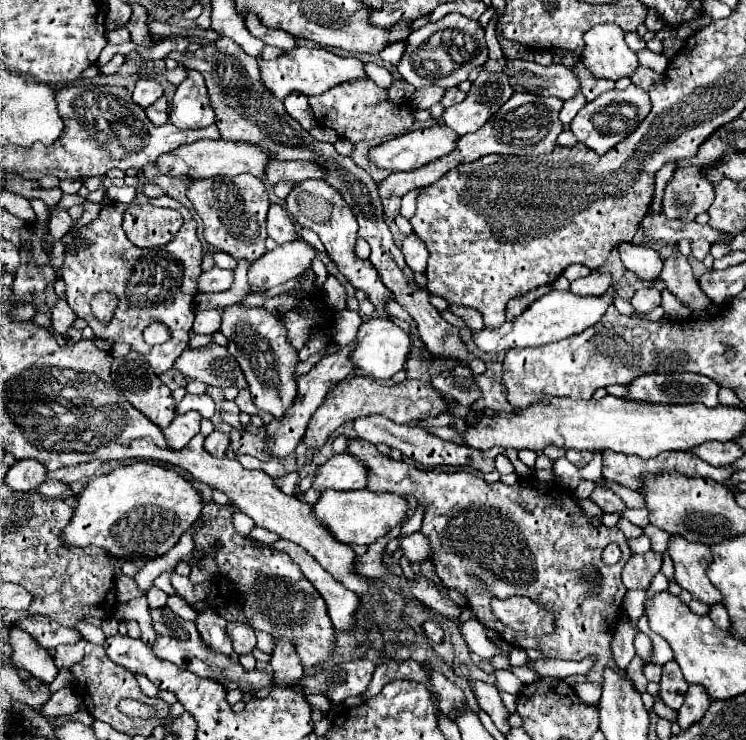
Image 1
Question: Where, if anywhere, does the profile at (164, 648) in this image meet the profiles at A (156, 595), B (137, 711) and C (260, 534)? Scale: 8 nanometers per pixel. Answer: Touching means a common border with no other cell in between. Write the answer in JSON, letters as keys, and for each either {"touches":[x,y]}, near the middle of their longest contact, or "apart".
{"A":{"touches":[158,607]},"B":"apart","C":"apart"}

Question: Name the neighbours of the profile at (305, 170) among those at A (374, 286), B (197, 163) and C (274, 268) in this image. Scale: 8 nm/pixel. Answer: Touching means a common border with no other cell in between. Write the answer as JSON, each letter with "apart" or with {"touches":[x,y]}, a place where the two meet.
{"A":{"touches":[310,178]},"B":{"touches":[264,167]},"C":"apart"}

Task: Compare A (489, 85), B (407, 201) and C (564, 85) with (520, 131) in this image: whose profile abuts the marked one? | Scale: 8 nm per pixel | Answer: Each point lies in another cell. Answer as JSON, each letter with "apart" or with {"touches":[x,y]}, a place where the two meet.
{"A":{"touches":[487,120]},"B":{"touches":[412,189]},"C":{"touches":[540,95]}}

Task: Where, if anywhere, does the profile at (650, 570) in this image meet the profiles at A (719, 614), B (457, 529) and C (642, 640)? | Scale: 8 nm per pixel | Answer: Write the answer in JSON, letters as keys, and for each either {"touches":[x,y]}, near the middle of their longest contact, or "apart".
{"A":"apart","B":{"touches":[621,572]},"C":"apart"}

